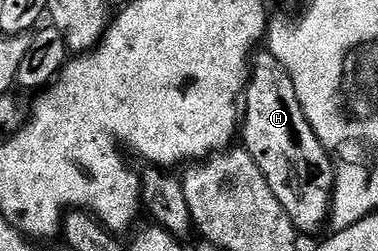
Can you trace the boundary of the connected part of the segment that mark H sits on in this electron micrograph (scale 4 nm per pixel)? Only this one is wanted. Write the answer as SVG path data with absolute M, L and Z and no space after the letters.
M269 51L256 52L251 63L247 88L241 102L241 145L249 155L253 155L257 167L261 167L269 187L273 187L273 193L291 216L300 234L311 233L328 224L331 198L335 195L335 163L332 154L324 141L317 139L309 119L305 119L305 111L297 99L297 87L293 87L293 79L289 79L289 71L285 71L281 59Z

